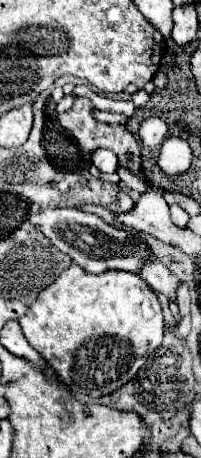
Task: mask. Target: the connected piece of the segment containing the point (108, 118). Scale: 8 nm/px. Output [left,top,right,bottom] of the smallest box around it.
[93,109,128,125]

